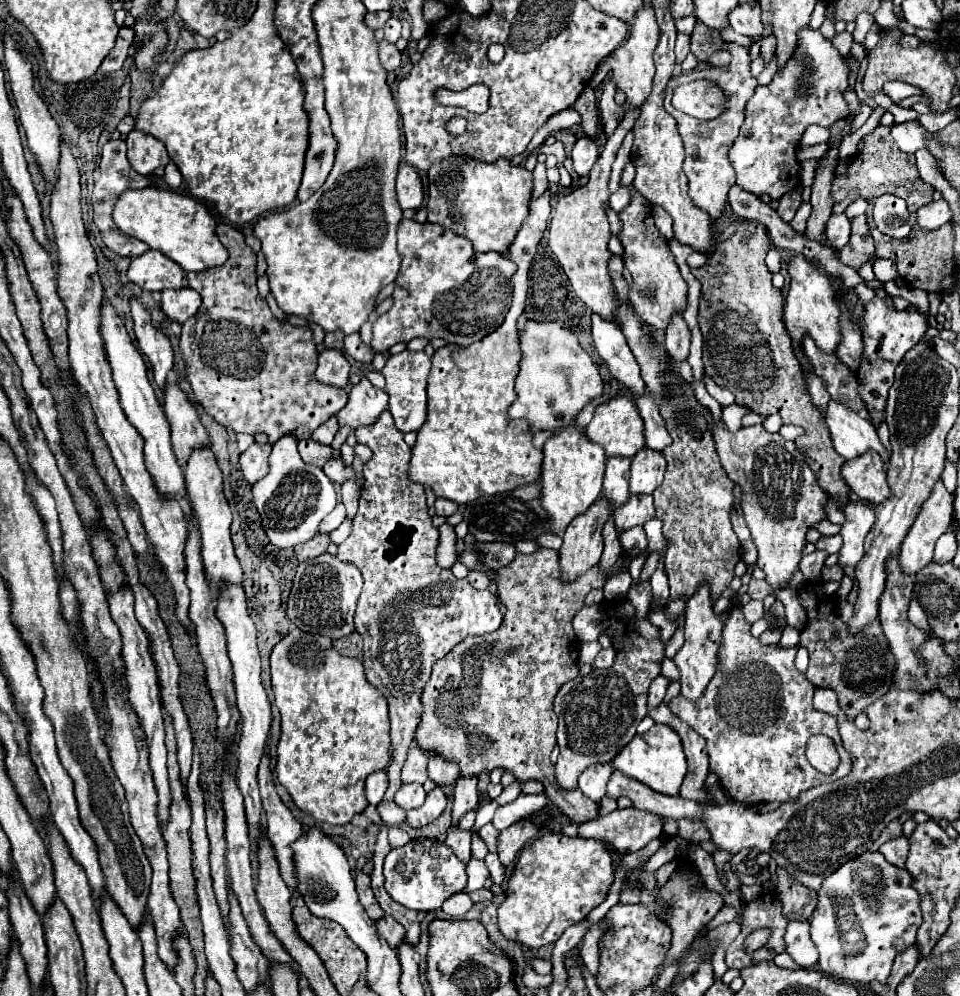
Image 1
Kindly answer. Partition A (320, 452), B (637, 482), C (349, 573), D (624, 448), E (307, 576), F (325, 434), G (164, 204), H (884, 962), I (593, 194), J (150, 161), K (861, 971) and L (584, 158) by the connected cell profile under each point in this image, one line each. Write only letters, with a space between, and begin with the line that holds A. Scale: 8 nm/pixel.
A
B
C E
D
F
G
H K
I
J
L

